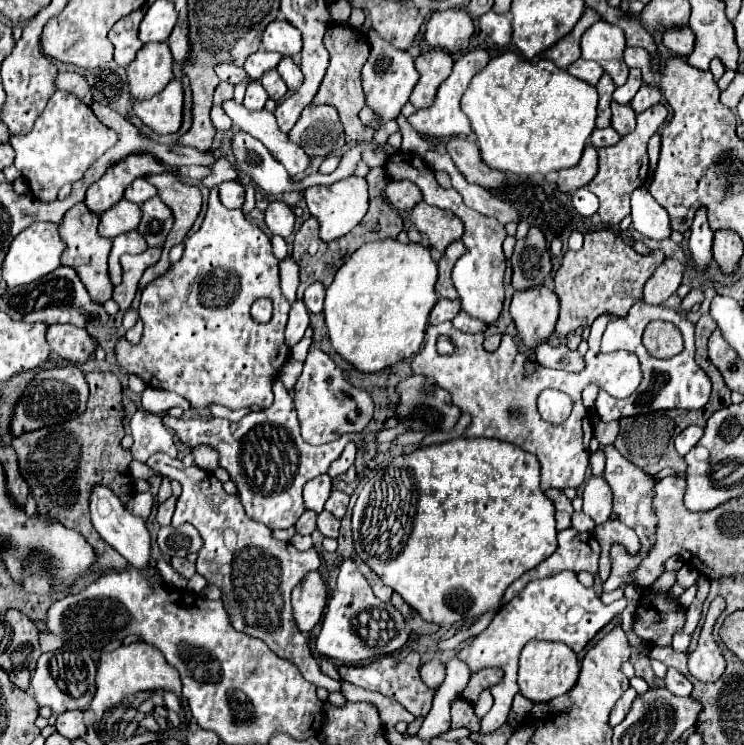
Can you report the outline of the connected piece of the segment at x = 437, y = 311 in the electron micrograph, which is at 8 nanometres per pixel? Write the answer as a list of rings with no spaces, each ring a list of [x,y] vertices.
[[[438,300],[436,306],[430,312],[430,324],[442,324],[446,320],[452,320],[460,312],[458,300]]]

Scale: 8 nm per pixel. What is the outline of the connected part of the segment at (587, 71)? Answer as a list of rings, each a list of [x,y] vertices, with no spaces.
[[[584,58],[576,60],[576,62],[568,68],[568,72],[570,72],[572,76],[576,76],[576,78],[588,82],[588,84],[592,84],[592,86],[594,86],[594,84],[598,82],[598,78],[604,74],[604,70],[602,70],[598,64],[594,64],[594,62],[590,62],[590,60],[584,60]]]

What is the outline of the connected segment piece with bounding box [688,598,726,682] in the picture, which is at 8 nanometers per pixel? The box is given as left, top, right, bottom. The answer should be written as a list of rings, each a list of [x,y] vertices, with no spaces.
[[[718,598],[710,604],[700,640],[698,640],[698,648],[696,652],[690,654],[688,658],[688,668],[692,672],[692,676],[696,676],[702,682],[714,682],[724,674],[726,668],[726,660],[722,656],[722,650],[718,646],[718,642],[712,638],[712,628],[716,624],[716,620],[720,618],[720,614],[724,612],[724,602]]]

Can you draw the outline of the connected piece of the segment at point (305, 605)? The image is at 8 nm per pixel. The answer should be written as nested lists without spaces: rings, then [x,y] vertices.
[[[310,572],[292,590],[294,622],[300,632],[310,632],[318,622],[326,606],[326,586],[320,572]]]

